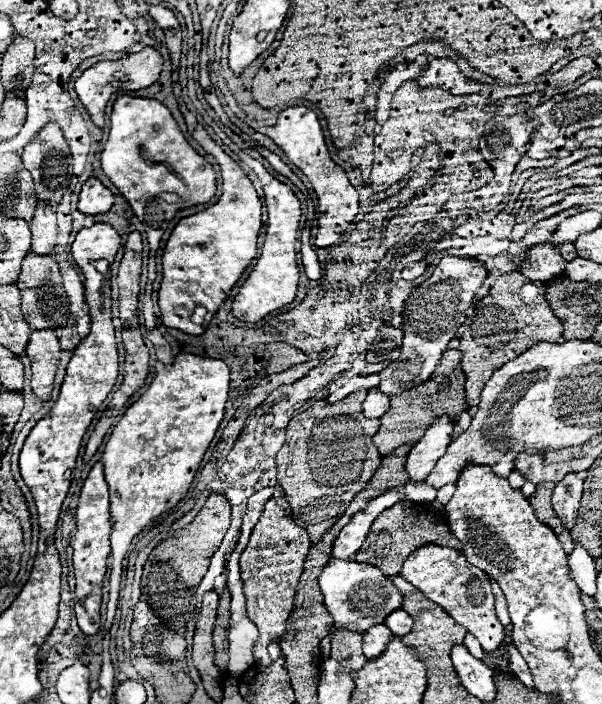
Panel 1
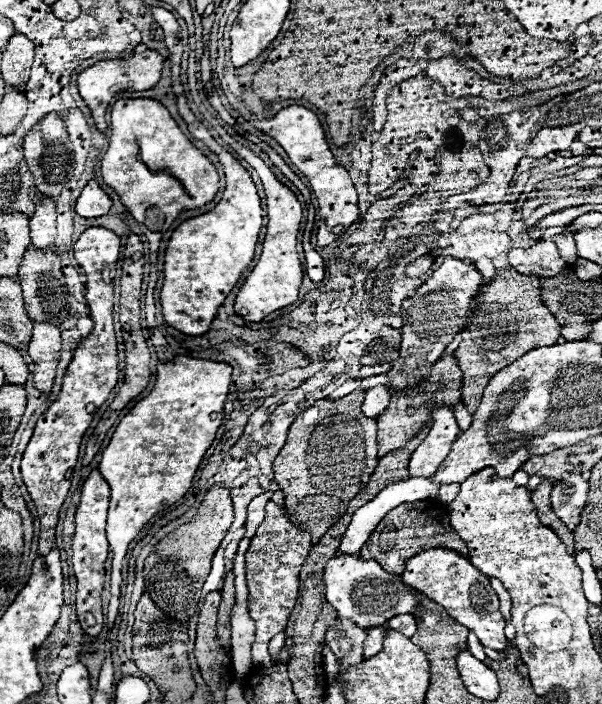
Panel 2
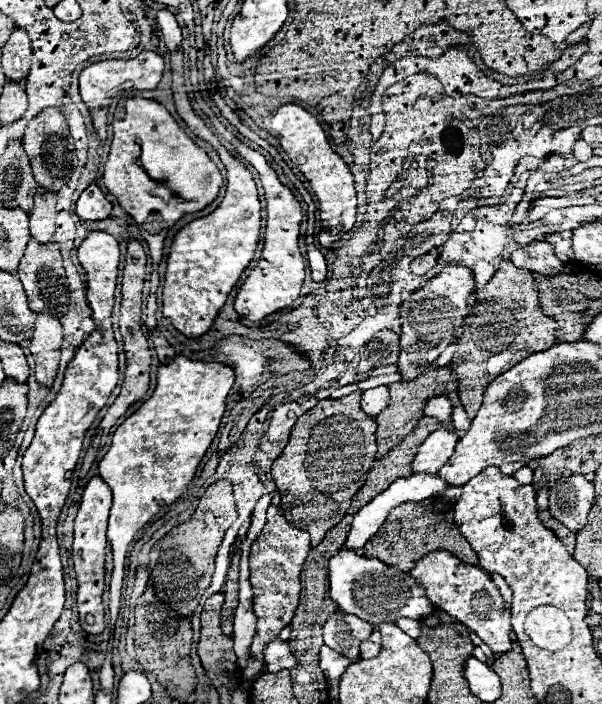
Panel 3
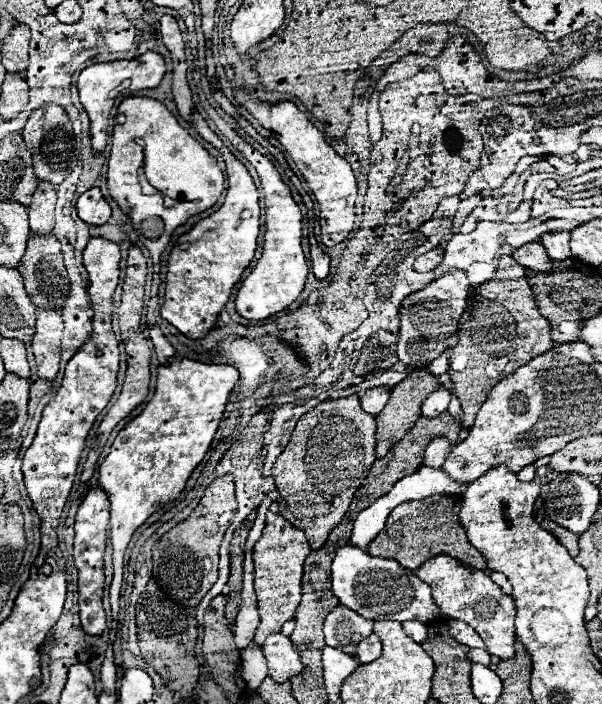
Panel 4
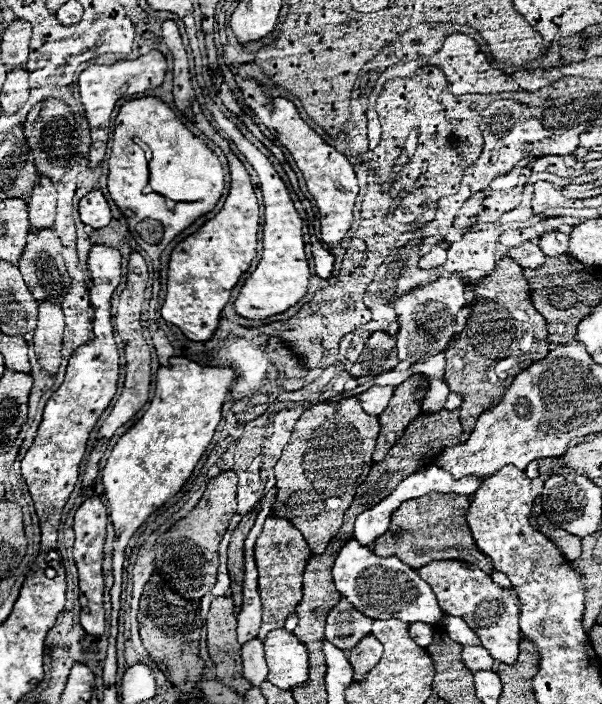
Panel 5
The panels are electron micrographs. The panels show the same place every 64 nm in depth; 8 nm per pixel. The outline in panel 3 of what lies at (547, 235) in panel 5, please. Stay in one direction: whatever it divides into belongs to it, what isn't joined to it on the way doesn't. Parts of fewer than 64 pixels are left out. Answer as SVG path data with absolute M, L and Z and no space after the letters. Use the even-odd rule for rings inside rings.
M564 230L564 232L558 232L558 234L548 234L548 236L546 236L546 242L550 242L550 244L554 246L554 252L556 252L556 256L558 256L562 262L574 260L572 230Z

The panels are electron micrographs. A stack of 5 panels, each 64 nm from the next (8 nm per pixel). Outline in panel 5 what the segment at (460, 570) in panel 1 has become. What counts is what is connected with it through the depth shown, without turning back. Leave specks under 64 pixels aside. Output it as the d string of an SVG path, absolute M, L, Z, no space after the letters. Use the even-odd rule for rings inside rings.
M438 560L418 568L422 580L426 580L446 616L462 618L482 640L482 646L490 652L490 656L504 664L514 664L518 658L518 644L522 640L518 630L518 614L520 602L514 590L500 588L492 582L490 574L480 568L460 562L460 560Z

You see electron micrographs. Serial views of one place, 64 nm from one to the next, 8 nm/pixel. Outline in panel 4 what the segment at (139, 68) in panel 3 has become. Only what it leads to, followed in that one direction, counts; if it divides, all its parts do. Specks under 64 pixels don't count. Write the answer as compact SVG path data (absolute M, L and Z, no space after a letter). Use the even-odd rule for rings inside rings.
M146 52L134 60L114 60L114 62L100 62L84 68L78 78L78 90L80 90L80 102L86 108L90 116L90 132L92 132L92 146L94 150L104 150L108 140L108 114L114 106L112 90L118 88L124 80L134 80L134 90L144 88L156 88L162 82L162 76L166 72L164 58L156 52Z

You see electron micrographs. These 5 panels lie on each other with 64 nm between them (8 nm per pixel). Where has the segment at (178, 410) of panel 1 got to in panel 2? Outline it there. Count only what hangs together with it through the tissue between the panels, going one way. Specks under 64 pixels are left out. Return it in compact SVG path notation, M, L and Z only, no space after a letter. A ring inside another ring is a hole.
M176 356L172 362L166 362L166 364L158 362L156 370L158 370L156 386L146 398L142 398L120 420L98 464L102 476L108 480L110 490L112 490L108 526L106 526L110 552L112 552L112 572L110 572L110 594L112 596L108 602L108 614L118 614L118 598L120 598L120 586L122 586L122 562L124 562L130 542L140 534L140 530L150 522L152 516L170 508L192 486L192 478L224 418L224 402L226 402L226 394L230 388L230 376L232 376L232 368L228 364L202 360L202 358L190 358L190 356Z

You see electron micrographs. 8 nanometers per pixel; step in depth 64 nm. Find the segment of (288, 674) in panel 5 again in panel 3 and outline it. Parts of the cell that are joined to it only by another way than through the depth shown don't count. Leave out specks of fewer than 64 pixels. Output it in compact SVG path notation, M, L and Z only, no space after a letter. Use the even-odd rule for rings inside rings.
M270 640L268 648L266 648L266 670L268 672L278 672L282 668L290 670L292 666L296 666L296 658L292 656L290 648L286 642L280 642L280 640Z

